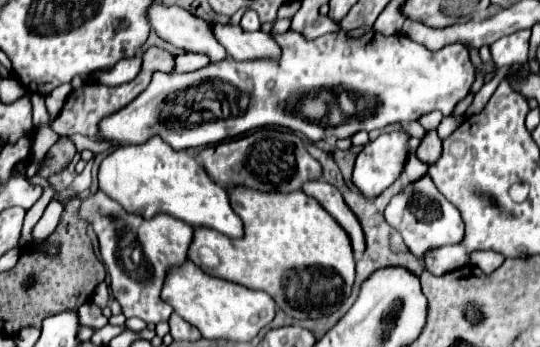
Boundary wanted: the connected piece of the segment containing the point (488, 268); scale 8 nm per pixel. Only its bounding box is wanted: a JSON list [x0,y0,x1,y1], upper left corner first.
[470,251,504,273]

